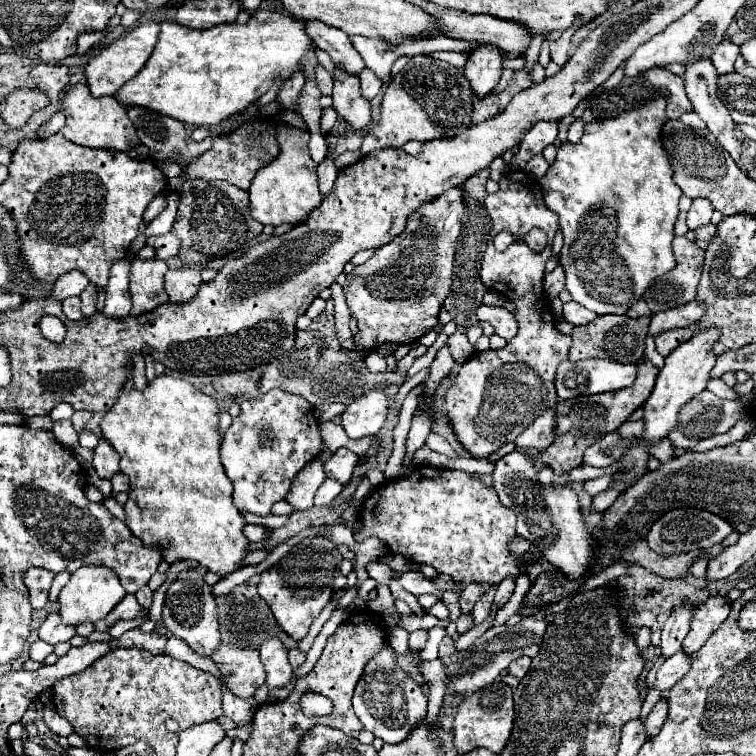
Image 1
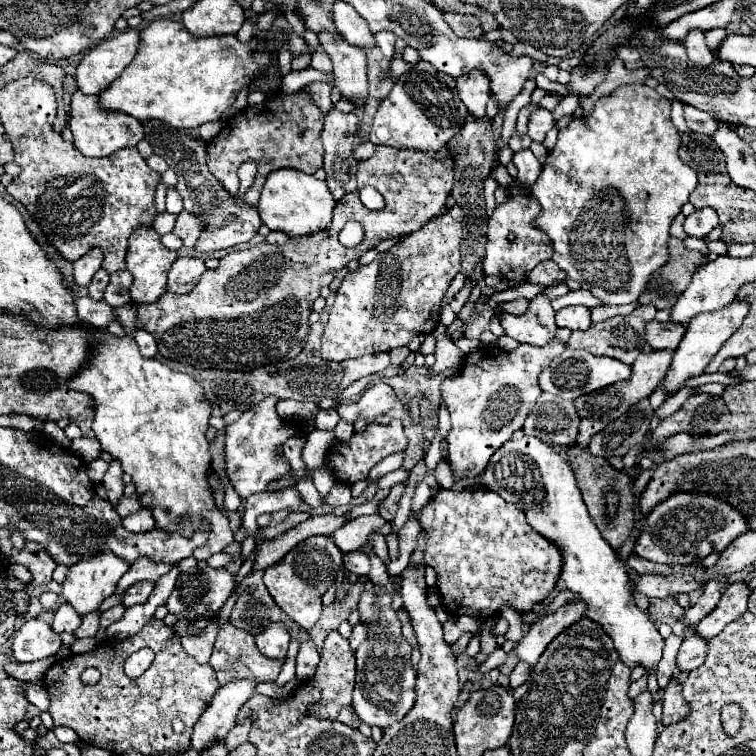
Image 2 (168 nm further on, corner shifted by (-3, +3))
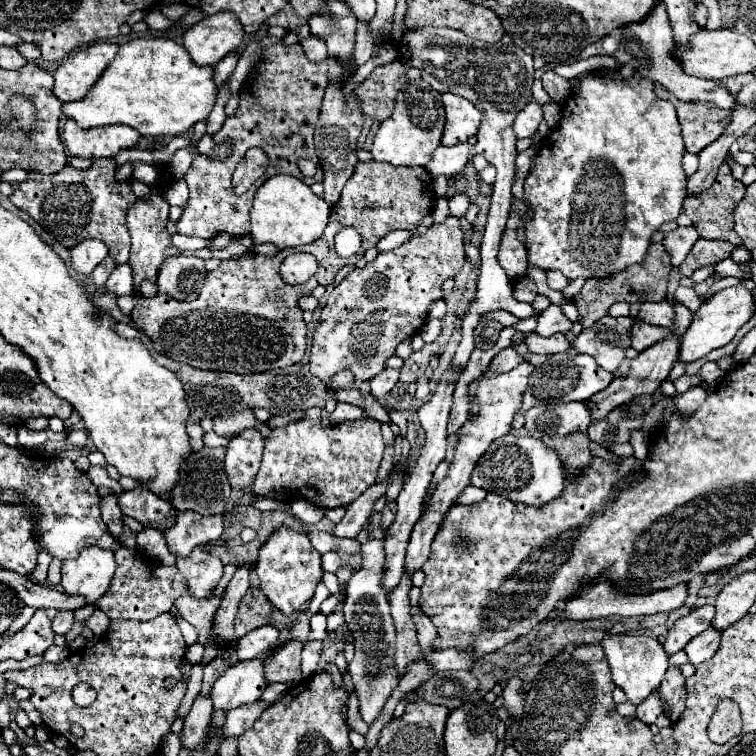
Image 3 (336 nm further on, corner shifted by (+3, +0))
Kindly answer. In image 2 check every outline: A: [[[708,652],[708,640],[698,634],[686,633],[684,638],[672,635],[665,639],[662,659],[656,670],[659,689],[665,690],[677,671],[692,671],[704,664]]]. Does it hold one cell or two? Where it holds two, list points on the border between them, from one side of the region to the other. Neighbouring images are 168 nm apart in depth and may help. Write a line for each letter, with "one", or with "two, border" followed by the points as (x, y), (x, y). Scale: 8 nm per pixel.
A: two, border (683, 638), (677, 650), (677, 670)

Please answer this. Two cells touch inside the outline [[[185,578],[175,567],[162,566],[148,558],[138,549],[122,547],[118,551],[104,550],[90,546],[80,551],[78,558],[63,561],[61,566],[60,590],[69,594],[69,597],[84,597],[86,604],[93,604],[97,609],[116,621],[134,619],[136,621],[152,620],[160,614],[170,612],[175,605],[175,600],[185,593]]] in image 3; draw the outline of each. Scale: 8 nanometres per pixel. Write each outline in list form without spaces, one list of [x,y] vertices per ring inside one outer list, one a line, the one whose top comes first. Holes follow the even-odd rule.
[[[90,546],[78,558],[63,561],[60,590],[93,604],[107,594],[116,571],[115,551]]]
[[[122,547],[115,551],[116,571],[107,594],[96,601],[97,609],[116,621],[134,619],[136,621],[152,620],[160,614],[170,612],[175,600],[185,593],[185,578],[175,567],[162,566],[148,558],[138,549]]]

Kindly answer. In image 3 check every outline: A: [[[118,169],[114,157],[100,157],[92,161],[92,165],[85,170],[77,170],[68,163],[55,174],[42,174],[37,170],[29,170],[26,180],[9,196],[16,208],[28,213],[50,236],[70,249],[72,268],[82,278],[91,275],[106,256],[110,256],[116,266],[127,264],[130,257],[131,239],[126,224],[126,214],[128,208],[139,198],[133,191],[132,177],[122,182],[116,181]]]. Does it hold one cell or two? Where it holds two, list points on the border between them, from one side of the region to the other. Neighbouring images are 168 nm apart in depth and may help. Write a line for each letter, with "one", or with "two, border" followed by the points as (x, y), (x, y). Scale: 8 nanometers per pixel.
A: two, border (70, 249), (87, 238), (96, 238), (104, 244), (108, 255)

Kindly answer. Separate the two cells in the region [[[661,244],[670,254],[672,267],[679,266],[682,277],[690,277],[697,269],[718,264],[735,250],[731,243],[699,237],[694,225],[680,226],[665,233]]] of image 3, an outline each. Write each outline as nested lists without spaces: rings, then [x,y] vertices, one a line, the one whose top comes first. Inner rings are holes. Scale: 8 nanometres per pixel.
[[[694,225],[680,226],[676,230],[665,233],[661,244],[670,254],[672,267],[682,264],[698,239],[699,234]]]
[[[699,237],[679,265],[681,276],[690,277],[697,269],[718,264],[730,257],[733,250],[735,247],[731,243]]]

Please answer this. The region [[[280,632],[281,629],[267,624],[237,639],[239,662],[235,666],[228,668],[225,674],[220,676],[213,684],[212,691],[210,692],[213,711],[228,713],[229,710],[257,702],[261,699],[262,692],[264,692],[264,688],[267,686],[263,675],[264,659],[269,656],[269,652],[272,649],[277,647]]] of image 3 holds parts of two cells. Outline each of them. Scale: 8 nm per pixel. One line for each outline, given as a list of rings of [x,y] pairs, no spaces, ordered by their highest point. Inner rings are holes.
[[[267,624],[237,639],[239,661],[263,656],[277,647],[281,629]]]
[[[266,653],[252,660],[239,661],[228,668],[213,684],[210,692],[213,711],[228,713],[229,710],[260,700],[267,686],[263,663],[268,656],[269,653]]]

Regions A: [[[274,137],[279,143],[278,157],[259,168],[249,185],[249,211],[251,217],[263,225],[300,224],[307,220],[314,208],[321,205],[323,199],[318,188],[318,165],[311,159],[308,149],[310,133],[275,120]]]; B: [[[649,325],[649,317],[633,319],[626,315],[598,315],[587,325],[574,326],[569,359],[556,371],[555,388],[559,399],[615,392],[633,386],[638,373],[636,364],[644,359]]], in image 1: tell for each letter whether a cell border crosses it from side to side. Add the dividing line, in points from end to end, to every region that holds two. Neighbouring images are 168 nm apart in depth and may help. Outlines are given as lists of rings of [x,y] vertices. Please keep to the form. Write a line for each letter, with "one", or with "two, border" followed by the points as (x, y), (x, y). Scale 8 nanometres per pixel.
A: one
B: two, border (568, 359), (576, 361), (588, 358), (604, 358), (620, 363), (633, 363), (635, 365)

